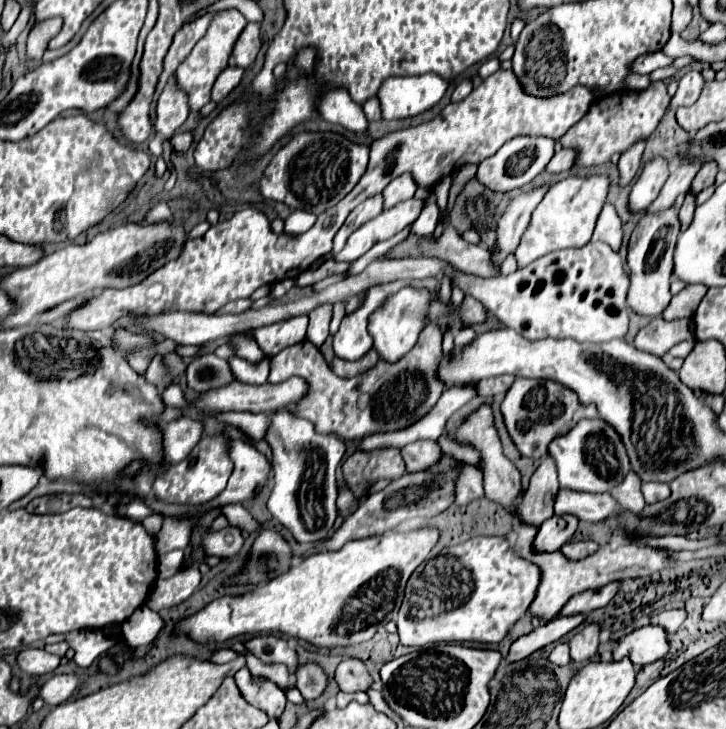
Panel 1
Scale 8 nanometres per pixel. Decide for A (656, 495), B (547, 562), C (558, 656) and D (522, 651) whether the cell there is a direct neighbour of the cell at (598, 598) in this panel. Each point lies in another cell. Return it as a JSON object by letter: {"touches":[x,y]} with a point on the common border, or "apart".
{"A":"apart","B":{"touches":[585,592]},"C":"apart","D":{"touches":[574,613]}}

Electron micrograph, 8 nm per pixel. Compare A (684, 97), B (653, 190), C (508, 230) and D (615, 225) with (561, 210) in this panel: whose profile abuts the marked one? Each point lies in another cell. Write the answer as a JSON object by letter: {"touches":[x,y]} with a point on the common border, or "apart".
{"A":"apart","B":"apart","C":{"touches":[530,219]},"D":{"touches":[596,221]}}

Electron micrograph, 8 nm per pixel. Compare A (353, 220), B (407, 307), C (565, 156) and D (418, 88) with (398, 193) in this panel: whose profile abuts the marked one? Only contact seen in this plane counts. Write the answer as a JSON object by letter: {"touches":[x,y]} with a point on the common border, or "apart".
{"A":{"touches":[383,200]},"B":"apart","C":"apart","D":"apart"}

